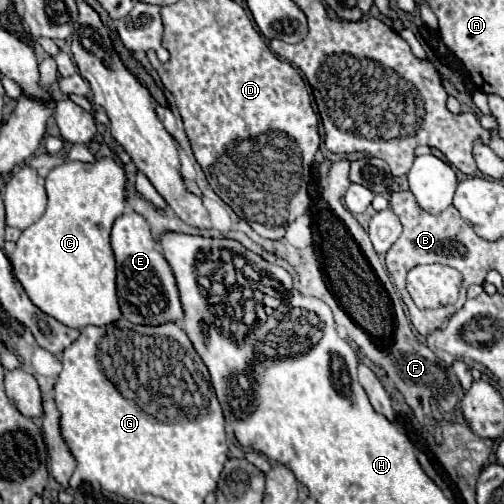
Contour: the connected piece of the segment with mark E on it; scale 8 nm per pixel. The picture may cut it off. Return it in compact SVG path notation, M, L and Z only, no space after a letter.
M126 212L116 218L112 228L112 250L116 258L116 292L120 312L132 324L166 324L180 322L184 310L180 304L176 278L170 264L164 260L158 242L150 234L150 226L144 216L136 212Z

